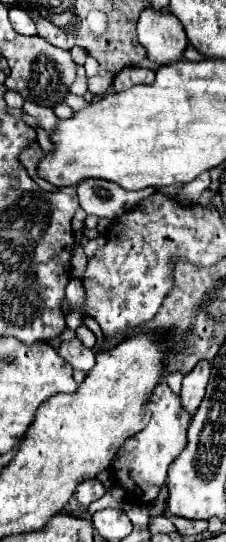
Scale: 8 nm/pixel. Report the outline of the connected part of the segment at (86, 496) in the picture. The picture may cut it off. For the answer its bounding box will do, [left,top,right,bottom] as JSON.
[76,478,106,506]

